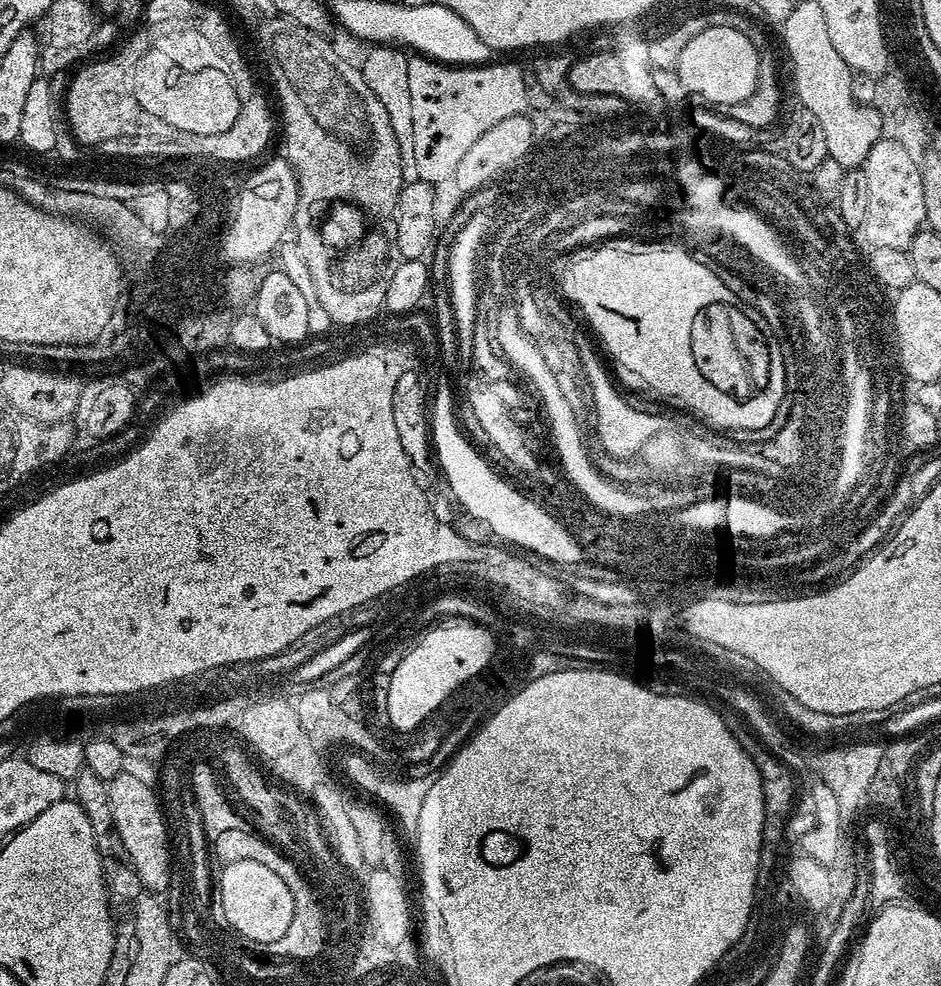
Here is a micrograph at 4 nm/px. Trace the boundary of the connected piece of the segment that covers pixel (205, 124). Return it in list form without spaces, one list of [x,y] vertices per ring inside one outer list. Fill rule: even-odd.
[[[148,52],[146,58],[142,58],[137,65],[131,85],[138,102],[146,110],[180,130],[190,130],[191,134],[222,134],[234,126],[241,112],[242,96],[236,93],[237,85],[232,76],[218,68],[208,67],[200,72],[188,72],[182,66],[168,60],[166,56]],[[140,84],[150,88],[140,88]]]

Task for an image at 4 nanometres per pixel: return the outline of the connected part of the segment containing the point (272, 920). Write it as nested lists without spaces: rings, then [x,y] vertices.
[[[239,860],[223,865],[219,870],[218,899],[230,928],[246,938],[254,938],[258,945],[278,942],[278,938],[290,930],[290,922],[294,918],[294,898],[286,882],[282,882],[270,866],[262,866],[260,860]]]

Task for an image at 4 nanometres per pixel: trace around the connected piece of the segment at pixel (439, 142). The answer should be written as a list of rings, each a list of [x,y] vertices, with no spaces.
[[[426,56],[409,59],[411,116],[415,122],[414,164],[423,183],[451,181],[462,158],[479,138],[500,121],[515,115],[516,106],[529,101],[523,67],[494,63],[459,66]]]

